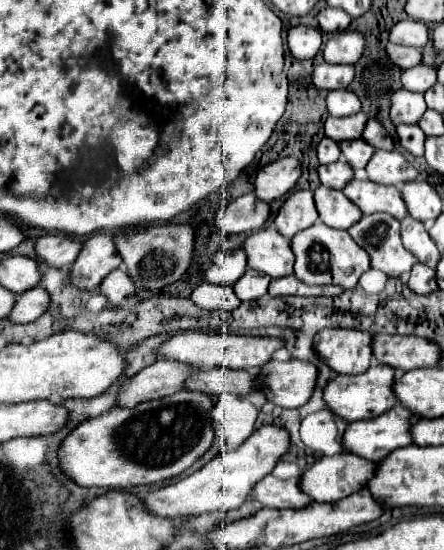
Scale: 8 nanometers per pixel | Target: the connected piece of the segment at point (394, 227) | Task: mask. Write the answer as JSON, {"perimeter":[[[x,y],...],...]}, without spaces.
{"perimeter":[[[389,214],[363,216],[349,228],[349,234],[363,250],[367,250],[371,266],[383,270],[387,276],[405,276],[417,262],[417,258],[401,244],[399,220]]]}

